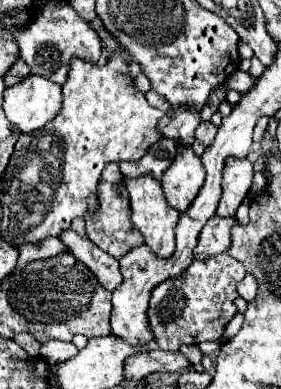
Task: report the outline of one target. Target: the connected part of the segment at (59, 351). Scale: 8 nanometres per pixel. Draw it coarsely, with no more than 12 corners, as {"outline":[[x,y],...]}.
{"outline":[[43,343],[47,365],[75,357],[79,349],[73,343]]}

